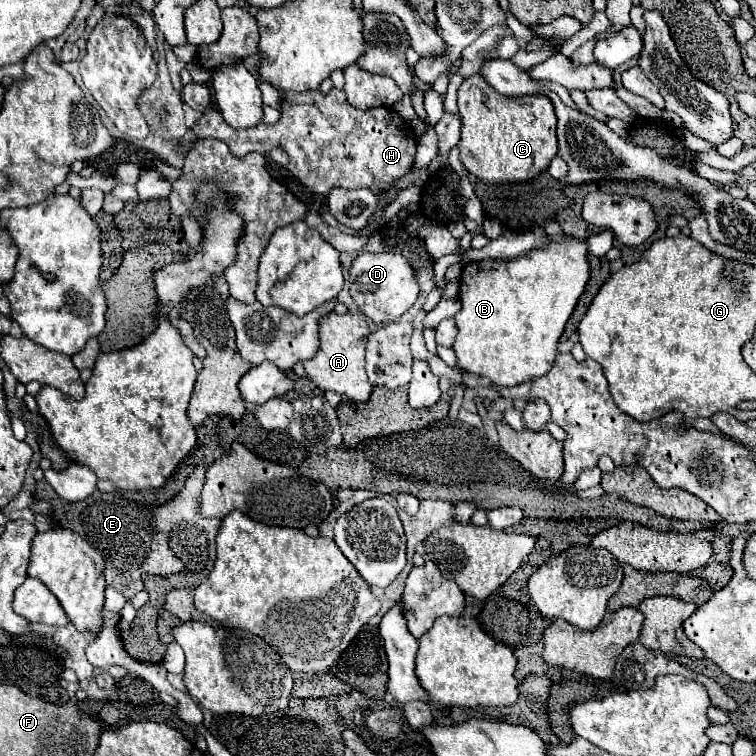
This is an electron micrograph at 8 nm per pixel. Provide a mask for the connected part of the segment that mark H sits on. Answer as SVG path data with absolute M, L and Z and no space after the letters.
M332 88L328 94L322 94L320 90L310 90L310 92L280 92L282 96L282 118L278 120L278 124L258 124L250 130L232 130L232 126L228 126L222 118L222 114L214 114L214 112L204 112L200 116L200 120L192 126L192 130L196 132L198 138L218 138L222 142L226 142L232 150L232 154L236 156L246 156L248 152L259 152L260 154L266 154L274 148L274 146L280 146L288 152L290 156L290 164L288 164L288 170L292 172L292 176L296 176L304 186L308 186L312 192L316 194L328 194L332 190L332 186L344 186L344 188L372 188L374 192L376 190L382 190L384 186L390 186L394 180L398 180L400 176L404 176L406 172L410 172L412 164L414 164L414 154L416 154L416 134L414 134L414 128L410 124L406 124L398 112L390 110L390 108L372 108L372 110L360 110L360 108L354 108L352 104L348 104L348 98L344 94L344 90L338 90L338 88Z

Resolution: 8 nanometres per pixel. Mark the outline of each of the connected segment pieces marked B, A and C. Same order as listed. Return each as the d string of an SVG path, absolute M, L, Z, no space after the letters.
M568 238L566 242L552 242L552 246L548 248L542 248L542 250L532 250L528 254L522 254L518 258L512 258L510 262L508 260L484 260L484 262L470 262L468 266L464 266L462 270L462 276L460 276L460 302L462 302L462 308L460 312L454 316L456 320L456 326L458 326L458 336L456 336L456 342L454 342L454 352L456 352L456 368L462 370L462 372L470 372L470 374L476 374L476 376L484 376L488 378L492 384L498 384L498 386L504 386L504 388L512 388L512 386L518 386L518 384L524 384L524 382L532 382L534 378L540 378L542 374L546 374L554 360L556 360L556 354L558 354L558 340L564 332L564 326L570 318L570 314L574 312L574 306L580 298L580 294L584 292L584 286L588 282L588 276L590 276L590 268L588 268L588 248L582 240L578 238Z
M328 312L320 318L320 350L314 358L302 362L308 378L320 390L332 390L352 402L366 402L372 386L364 370L364 346L368 338L368 324L362 314L336 314Z
M476 74L458 88L458 108L462 116L460 160L472 176L486 184L528 182L548 170L548 162L558 154L556 114L546 96L506 98Z

